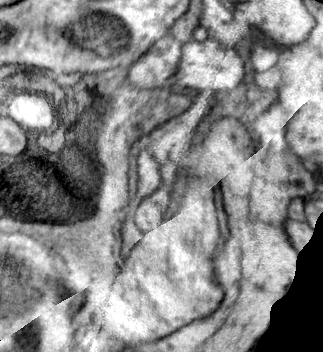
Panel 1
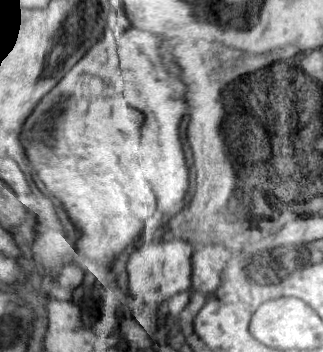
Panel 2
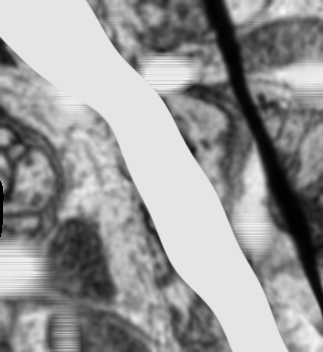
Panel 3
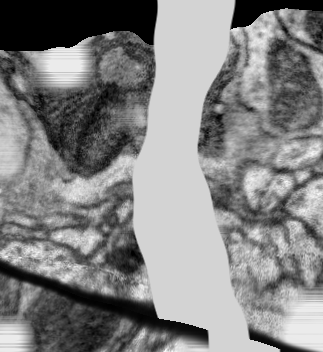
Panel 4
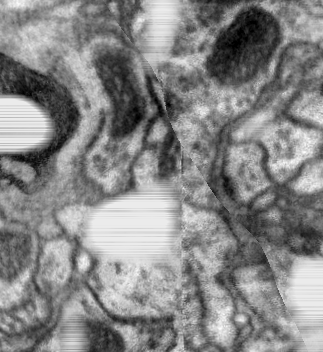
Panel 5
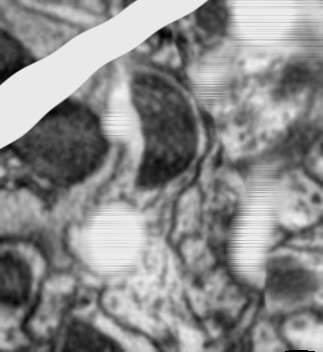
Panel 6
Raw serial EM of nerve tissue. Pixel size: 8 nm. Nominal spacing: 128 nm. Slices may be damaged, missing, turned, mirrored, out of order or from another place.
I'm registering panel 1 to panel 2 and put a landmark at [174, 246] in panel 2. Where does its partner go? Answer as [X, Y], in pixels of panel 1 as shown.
[171, 83]

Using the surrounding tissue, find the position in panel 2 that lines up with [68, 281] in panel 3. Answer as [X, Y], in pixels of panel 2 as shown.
[42, 112]

